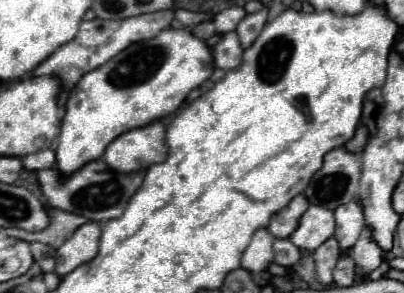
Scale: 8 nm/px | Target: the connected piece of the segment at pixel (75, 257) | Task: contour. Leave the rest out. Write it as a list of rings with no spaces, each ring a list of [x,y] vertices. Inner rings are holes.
[[[98,223],[82,225],[58,251],[56,251],[56,267],[54,273],[58,277],[68,275],[78,265],[90,263],[98,255],[98,237],[100,227]]]

